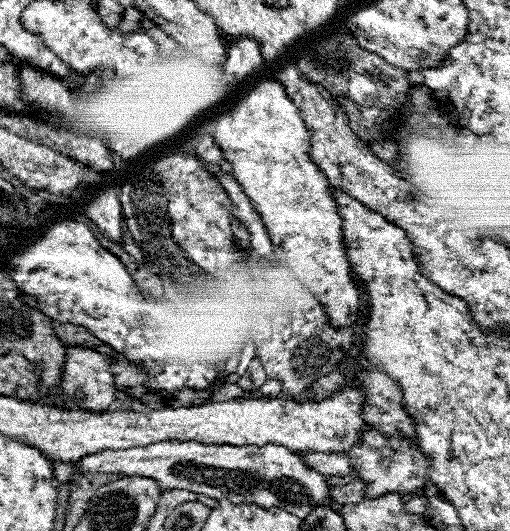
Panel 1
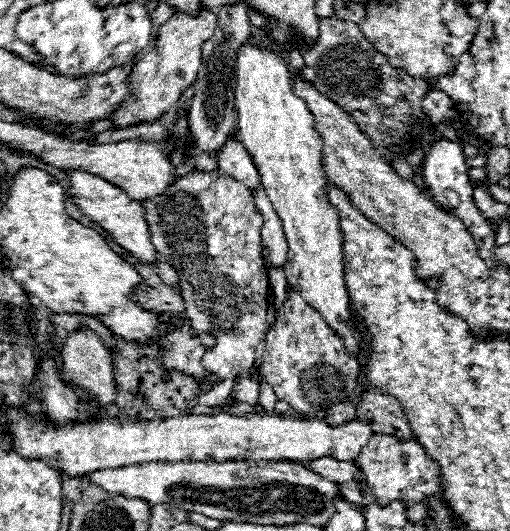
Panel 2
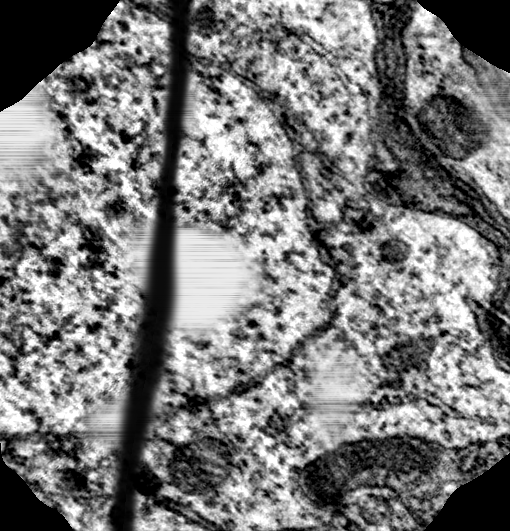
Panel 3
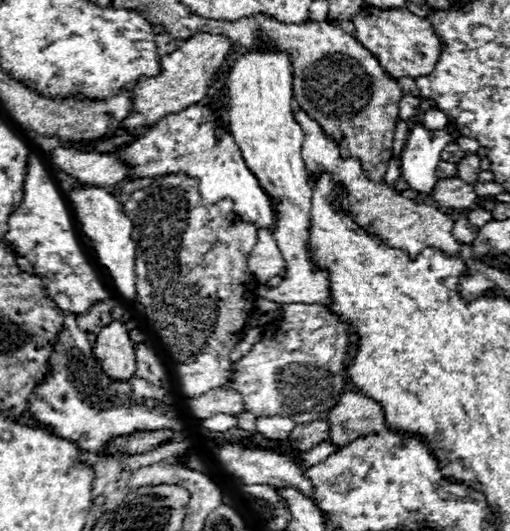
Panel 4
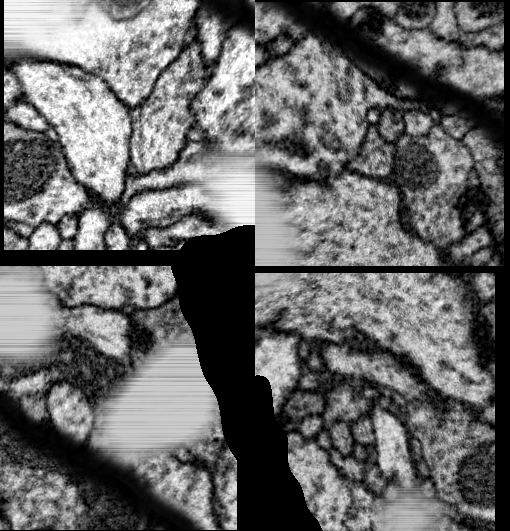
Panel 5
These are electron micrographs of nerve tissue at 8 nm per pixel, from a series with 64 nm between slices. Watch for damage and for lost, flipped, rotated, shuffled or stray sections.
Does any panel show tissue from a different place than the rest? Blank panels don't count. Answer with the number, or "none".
3

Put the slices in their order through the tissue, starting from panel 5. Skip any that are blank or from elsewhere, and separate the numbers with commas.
5, 4, 2, 1

